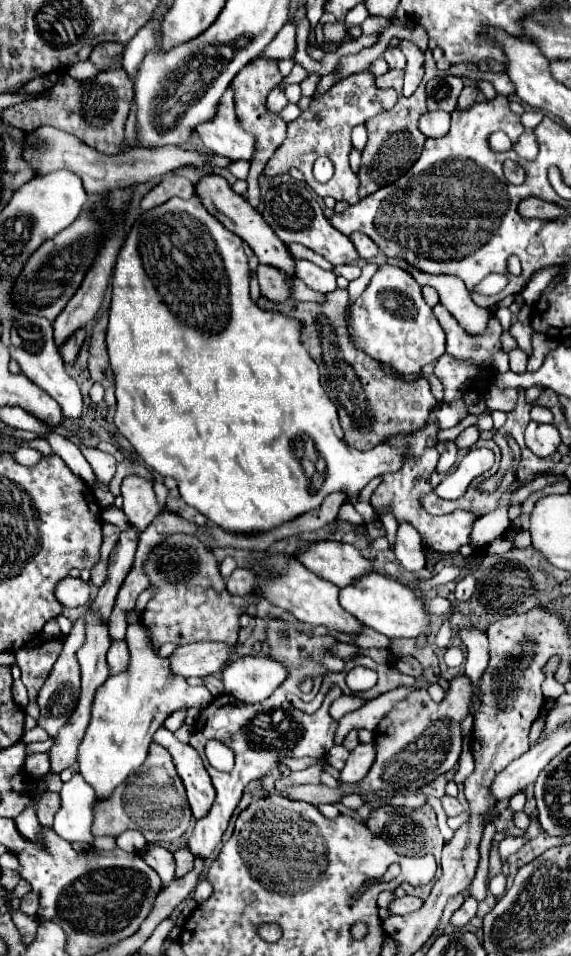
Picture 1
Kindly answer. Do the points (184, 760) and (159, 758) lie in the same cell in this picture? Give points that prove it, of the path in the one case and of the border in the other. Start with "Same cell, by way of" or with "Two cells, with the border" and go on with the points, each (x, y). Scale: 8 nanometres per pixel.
Two cells, with the border (153, 741), (164, 746), (165, 750), (171, 754), (177, 774), (183, 781), (188, 805), (191, 807), (193, 817)

